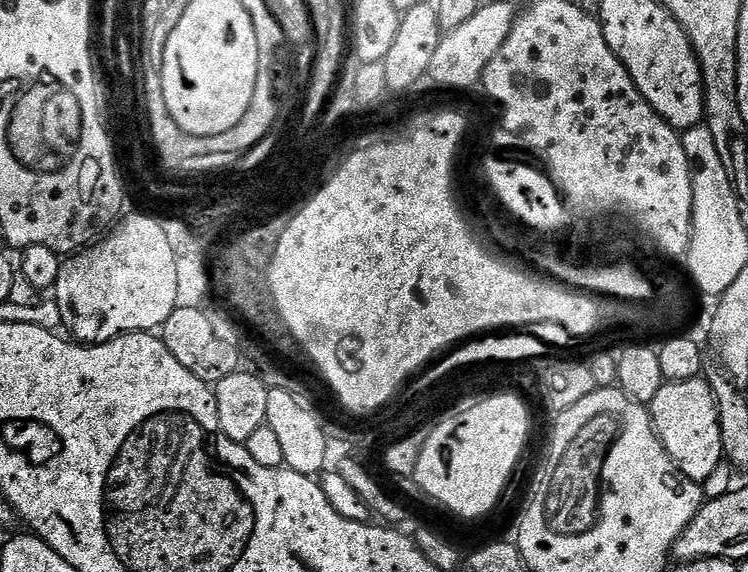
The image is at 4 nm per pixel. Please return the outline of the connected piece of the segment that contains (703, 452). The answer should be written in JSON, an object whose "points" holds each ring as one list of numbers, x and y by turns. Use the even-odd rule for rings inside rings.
{"points":[[697,378,694,380,669,380,664,383,662,390,654,394,654,402,650,406,652,414,652,427,656,430,656,436,662,442,666,454,678,466,686,478,702,482,714,474,714,469,724,460,722,450,722,430,718,422,718,402,714,398,712,388,707,379]]}

